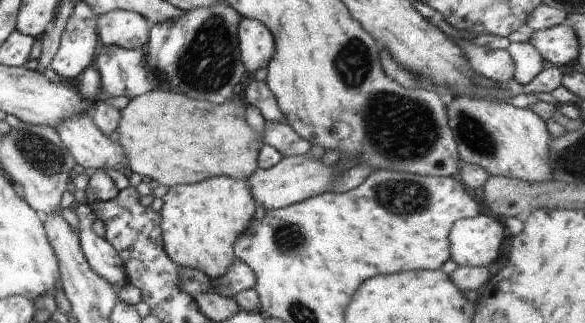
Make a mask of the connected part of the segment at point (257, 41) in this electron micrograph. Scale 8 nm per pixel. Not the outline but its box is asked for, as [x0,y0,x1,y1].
[237,17,276,74]

